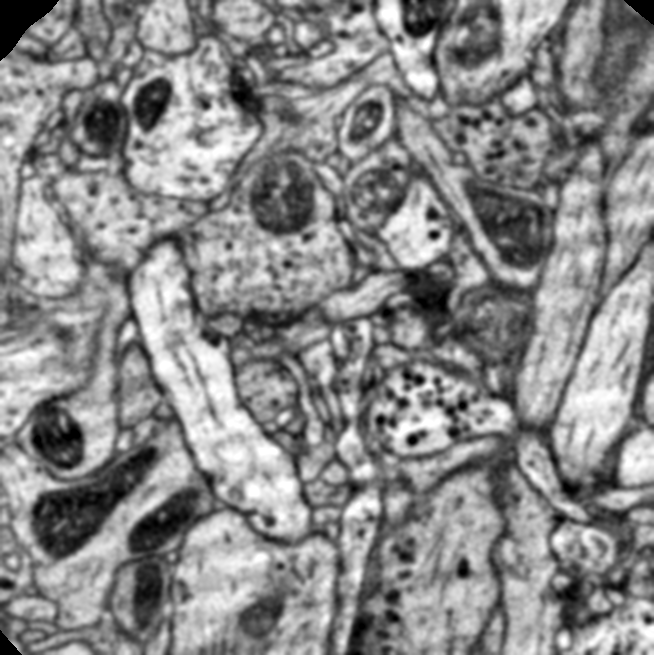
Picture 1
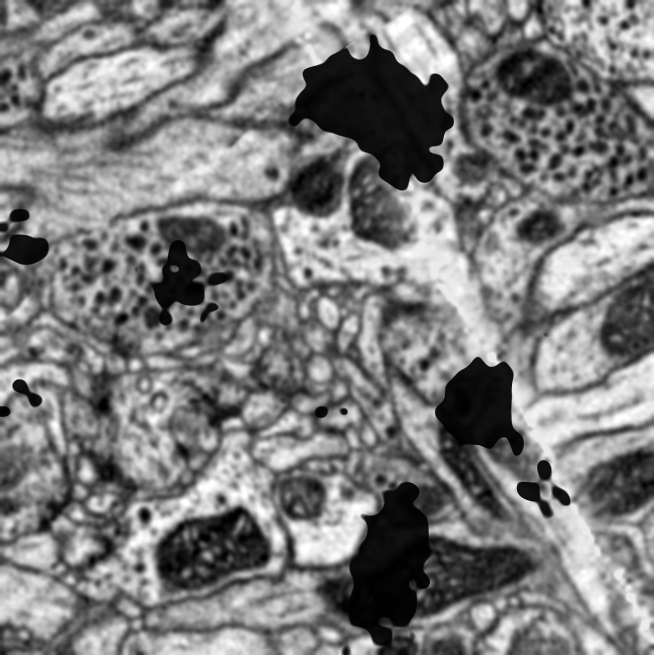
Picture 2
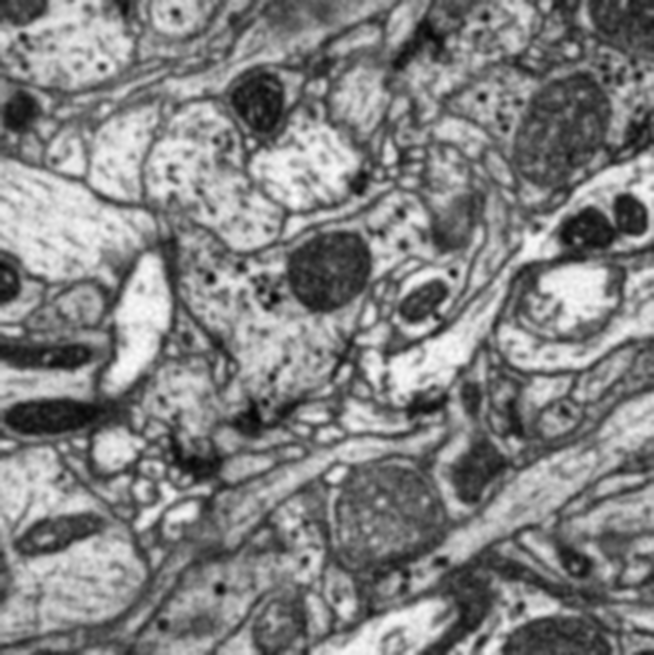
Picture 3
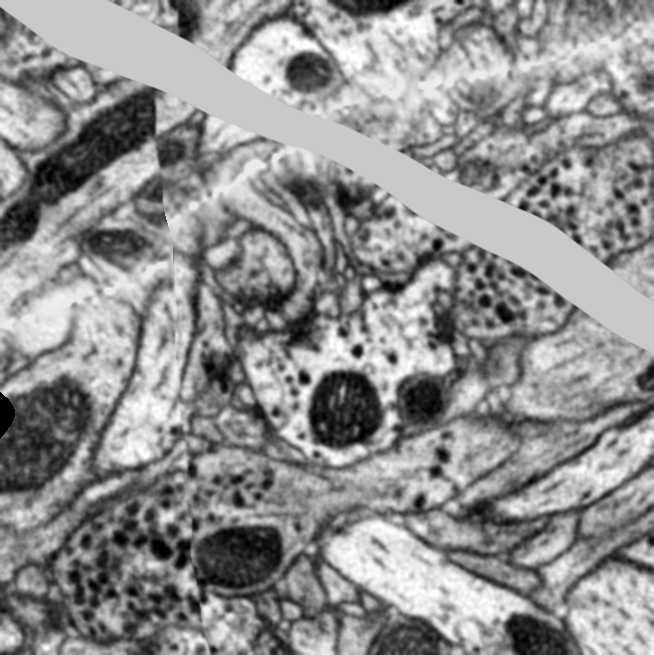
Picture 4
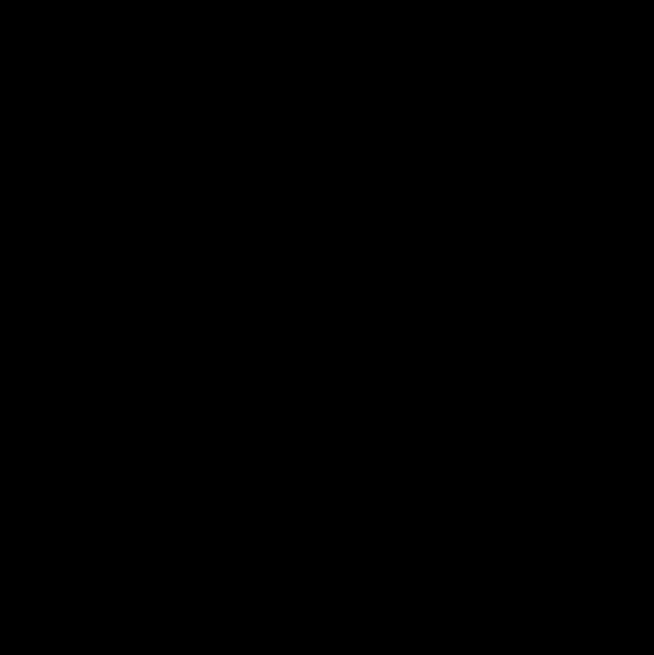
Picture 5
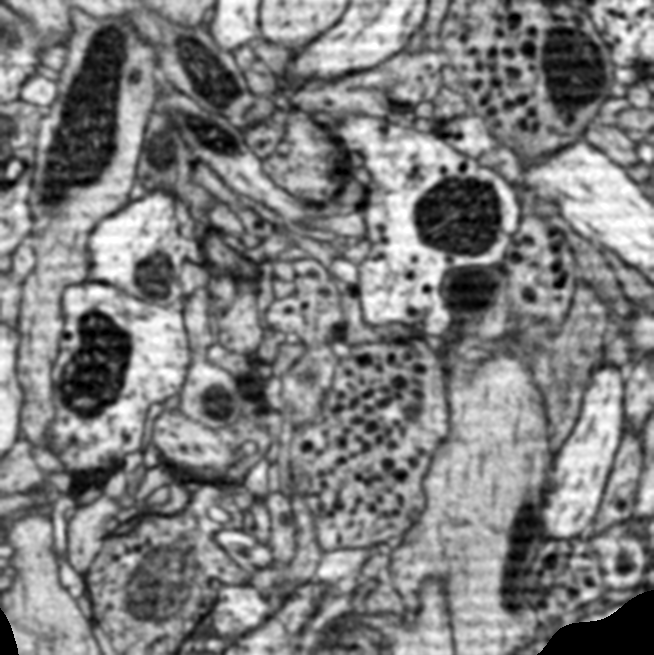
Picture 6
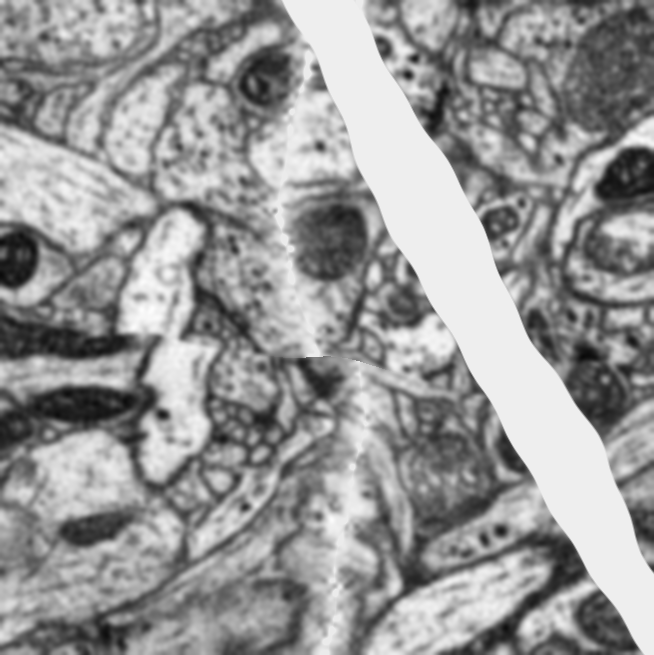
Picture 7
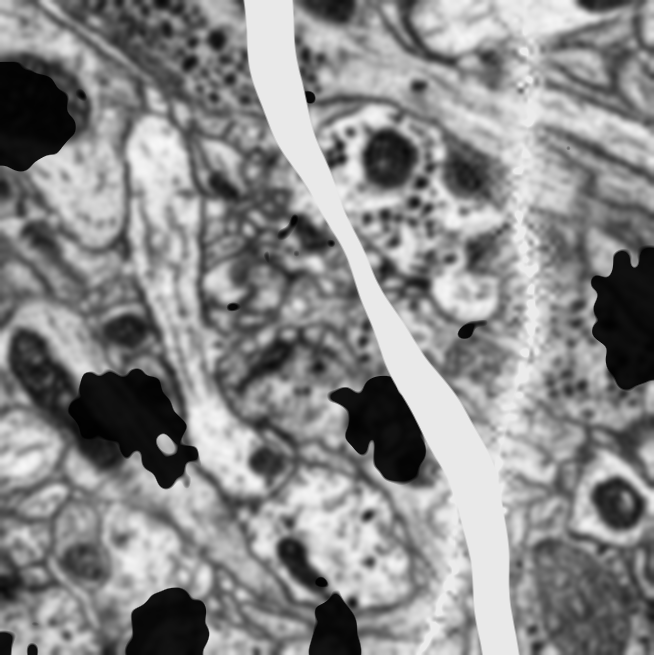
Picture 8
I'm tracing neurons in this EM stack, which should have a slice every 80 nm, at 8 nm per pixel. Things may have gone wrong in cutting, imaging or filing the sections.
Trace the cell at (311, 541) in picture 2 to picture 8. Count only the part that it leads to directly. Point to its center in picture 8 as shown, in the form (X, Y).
(165, 226)

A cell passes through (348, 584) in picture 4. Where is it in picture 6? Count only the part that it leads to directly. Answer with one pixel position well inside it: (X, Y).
(609, 139)

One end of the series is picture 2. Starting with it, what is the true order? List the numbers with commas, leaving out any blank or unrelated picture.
2, 6, 4, 8, 1, 7, 3

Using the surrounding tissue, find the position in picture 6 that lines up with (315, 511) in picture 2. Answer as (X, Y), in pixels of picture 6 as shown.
(139, 267)

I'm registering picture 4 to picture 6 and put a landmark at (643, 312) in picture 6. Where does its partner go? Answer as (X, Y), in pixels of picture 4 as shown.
(489, 556)

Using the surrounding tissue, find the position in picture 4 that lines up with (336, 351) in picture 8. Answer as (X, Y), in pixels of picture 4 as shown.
(356, 218)

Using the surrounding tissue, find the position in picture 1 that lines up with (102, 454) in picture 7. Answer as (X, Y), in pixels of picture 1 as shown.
(229, 532)

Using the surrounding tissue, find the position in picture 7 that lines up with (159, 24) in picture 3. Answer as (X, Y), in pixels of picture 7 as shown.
(172, 7)

